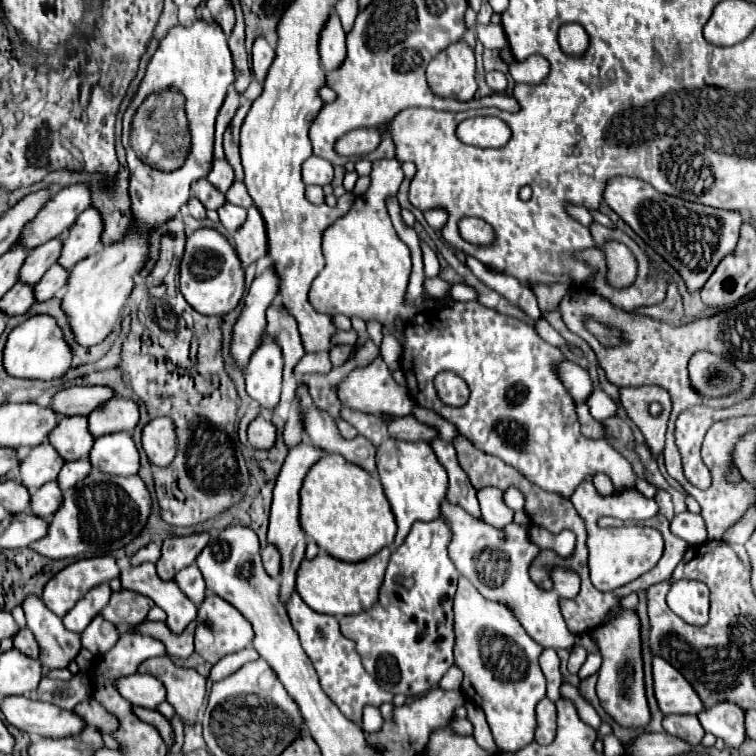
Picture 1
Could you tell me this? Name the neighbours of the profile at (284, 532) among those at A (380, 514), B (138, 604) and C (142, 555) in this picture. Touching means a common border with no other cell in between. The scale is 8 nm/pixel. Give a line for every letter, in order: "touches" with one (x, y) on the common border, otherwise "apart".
A: touches (299, 498)
B: apart
C: apart

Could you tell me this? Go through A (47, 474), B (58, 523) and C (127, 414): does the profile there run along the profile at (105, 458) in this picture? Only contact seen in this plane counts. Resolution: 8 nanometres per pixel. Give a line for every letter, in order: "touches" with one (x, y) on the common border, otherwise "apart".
A: apart
B: touches (112, 474)
C: touches (112, 432)

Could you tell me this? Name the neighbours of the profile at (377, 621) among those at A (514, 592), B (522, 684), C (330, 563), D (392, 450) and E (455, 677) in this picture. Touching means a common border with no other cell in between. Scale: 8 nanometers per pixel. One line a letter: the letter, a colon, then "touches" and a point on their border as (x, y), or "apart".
A: touches (448, 545)
B: touches (453, 619)
C: touches (377, 592)
D: touches (410, 530)
E: touches (444, 675)

